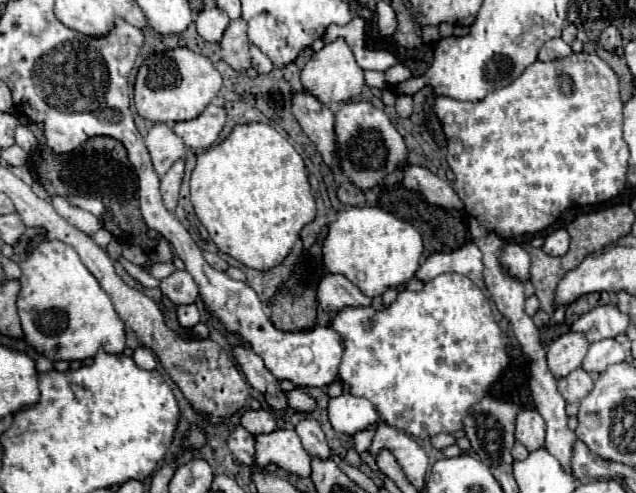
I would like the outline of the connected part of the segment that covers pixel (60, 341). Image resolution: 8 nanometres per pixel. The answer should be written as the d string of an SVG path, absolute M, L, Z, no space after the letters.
M42 241L20 263L18 315L24 339L50 361L82 361L102 347L106 353L122 353L126 343L124 323L112 307L96 277L84 267L78 253L62 241Z

